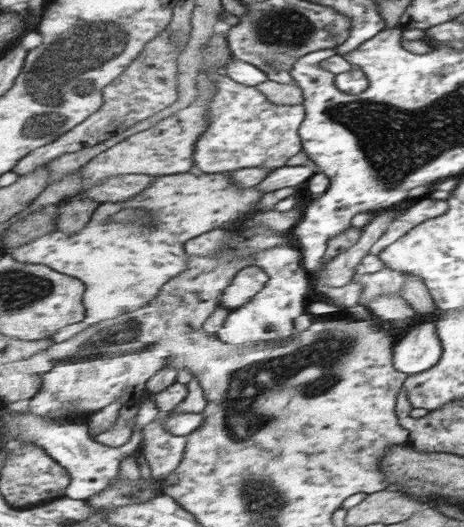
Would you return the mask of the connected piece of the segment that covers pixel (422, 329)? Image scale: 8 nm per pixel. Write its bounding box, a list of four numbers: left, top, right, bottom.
[395,316,442,376]

